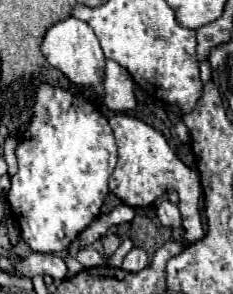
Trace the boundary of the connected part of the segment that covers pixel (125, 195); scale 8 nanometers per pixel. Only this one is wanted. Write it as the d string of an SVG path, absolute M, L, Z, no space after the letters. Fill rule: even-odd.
M115 114L109 118L109 126L115 132L117 148L119 148L119 162L115 172L109 178L109 190L127 206L131 208L145 208L159 200L167 190L175 190L179 196L178 208L182 218L183 238L193 244L203 238L203 226L199 216L201 184L198 171L187 168L171 150L167 140L161 132L151 128L149 124L127 116Z

